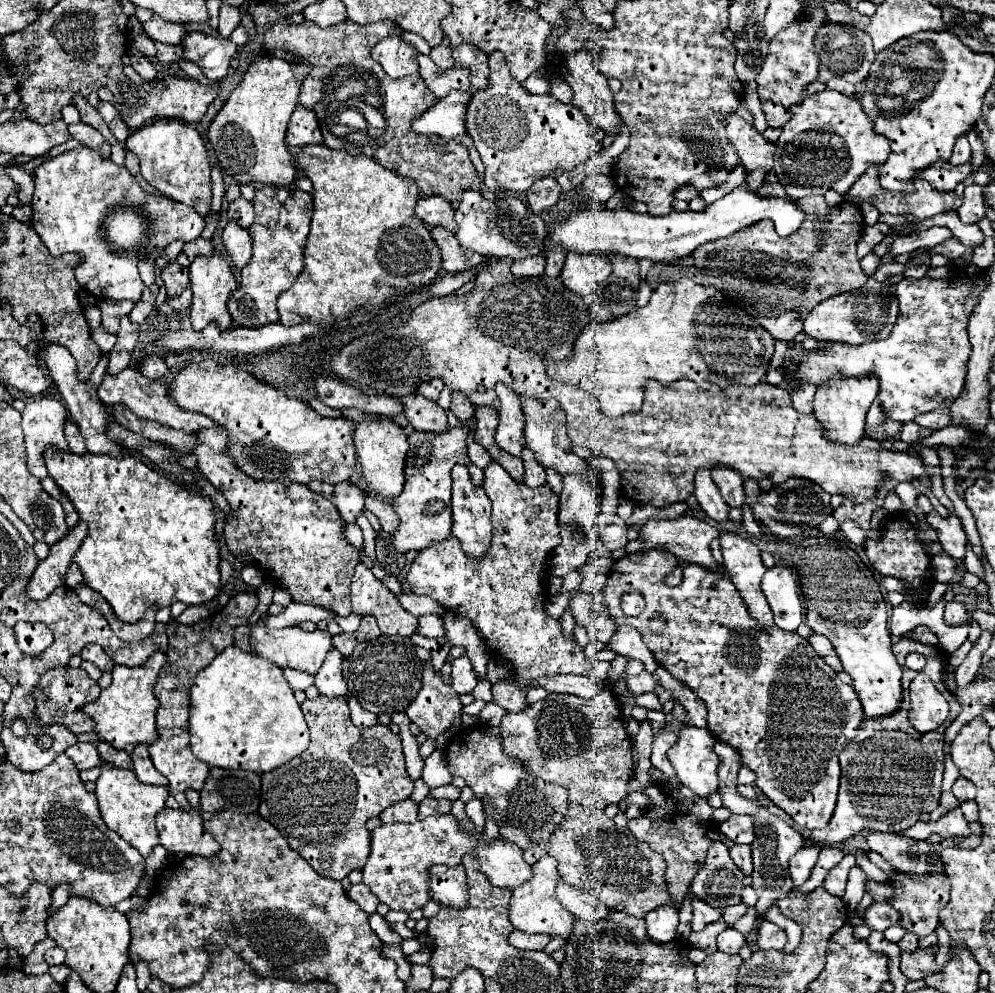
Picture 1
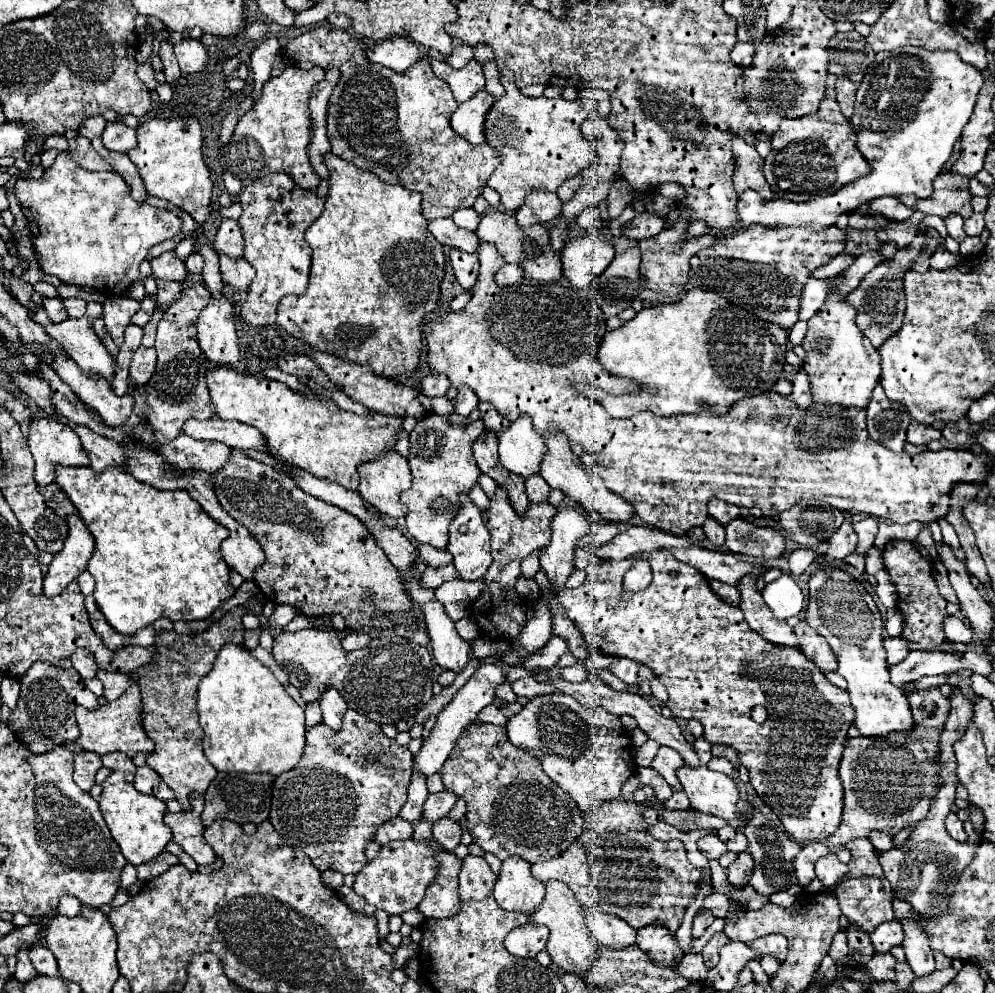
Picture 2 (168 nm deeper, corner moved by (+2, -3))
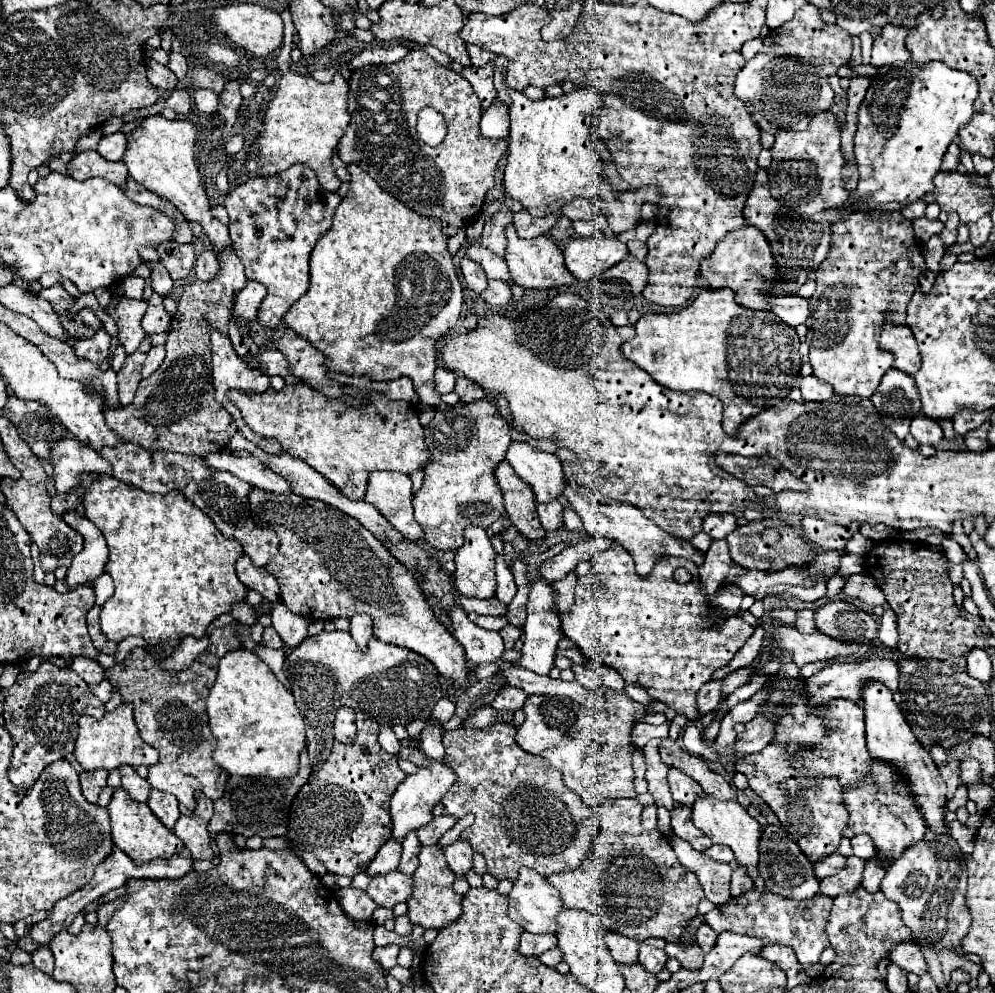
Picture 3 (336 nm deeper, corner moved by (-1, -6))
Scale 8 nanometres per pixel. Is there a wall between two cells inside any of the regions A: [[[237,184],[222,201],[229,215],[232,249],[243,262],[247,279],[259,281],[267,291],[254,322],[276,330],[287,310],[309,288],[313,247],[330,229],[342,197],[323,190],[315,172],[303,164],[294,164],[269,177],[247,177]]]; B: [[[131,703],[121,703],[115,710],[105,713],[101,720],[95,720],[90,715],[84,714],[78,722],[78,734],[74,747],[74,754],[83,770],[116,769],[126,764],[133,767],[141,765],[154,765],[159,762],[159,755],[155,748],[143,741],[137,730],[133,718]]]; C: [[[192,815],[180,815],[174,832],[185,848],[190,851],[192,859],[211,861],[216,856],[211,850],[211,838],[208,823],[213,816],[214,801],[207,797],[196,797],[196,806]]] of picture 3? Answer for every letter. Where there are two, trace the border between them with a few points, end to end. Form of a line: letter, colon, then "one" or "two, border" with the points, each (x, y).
A: one
B: one
C: one

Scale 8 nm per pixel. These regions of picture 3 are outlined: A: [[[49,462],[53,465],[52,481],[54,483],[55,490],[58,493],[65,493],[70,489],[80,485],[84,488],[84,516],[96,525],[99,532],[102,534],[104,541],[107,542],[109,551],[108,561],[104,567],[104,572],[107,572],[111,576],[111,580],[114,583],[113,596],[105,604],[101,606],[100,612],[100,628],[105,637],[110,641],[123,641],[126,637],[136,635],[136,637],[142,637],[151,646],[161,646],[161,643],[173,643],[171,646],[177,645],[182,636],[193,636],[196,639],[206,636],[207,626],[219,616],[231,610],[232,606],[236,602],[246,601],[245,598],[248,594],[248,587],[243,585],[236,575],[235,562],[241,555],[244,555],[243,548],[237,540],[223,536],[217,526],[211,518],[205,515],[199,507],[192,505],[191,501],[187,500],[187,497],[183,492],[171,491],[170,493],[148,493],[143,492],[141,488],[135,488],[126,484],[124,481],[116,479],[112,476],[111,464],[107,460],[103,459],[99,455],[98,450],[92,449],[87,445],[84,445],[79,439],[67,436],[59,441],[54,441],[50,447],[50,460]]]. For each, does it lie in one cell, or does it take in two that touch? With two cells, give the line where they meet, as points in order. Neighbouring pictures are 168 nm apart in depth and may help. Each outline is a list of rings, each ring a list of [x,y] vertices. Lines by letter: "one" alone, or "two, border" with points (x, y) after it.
A: two, border (111, 475), (82, 473), (77, 478), (79, 484)

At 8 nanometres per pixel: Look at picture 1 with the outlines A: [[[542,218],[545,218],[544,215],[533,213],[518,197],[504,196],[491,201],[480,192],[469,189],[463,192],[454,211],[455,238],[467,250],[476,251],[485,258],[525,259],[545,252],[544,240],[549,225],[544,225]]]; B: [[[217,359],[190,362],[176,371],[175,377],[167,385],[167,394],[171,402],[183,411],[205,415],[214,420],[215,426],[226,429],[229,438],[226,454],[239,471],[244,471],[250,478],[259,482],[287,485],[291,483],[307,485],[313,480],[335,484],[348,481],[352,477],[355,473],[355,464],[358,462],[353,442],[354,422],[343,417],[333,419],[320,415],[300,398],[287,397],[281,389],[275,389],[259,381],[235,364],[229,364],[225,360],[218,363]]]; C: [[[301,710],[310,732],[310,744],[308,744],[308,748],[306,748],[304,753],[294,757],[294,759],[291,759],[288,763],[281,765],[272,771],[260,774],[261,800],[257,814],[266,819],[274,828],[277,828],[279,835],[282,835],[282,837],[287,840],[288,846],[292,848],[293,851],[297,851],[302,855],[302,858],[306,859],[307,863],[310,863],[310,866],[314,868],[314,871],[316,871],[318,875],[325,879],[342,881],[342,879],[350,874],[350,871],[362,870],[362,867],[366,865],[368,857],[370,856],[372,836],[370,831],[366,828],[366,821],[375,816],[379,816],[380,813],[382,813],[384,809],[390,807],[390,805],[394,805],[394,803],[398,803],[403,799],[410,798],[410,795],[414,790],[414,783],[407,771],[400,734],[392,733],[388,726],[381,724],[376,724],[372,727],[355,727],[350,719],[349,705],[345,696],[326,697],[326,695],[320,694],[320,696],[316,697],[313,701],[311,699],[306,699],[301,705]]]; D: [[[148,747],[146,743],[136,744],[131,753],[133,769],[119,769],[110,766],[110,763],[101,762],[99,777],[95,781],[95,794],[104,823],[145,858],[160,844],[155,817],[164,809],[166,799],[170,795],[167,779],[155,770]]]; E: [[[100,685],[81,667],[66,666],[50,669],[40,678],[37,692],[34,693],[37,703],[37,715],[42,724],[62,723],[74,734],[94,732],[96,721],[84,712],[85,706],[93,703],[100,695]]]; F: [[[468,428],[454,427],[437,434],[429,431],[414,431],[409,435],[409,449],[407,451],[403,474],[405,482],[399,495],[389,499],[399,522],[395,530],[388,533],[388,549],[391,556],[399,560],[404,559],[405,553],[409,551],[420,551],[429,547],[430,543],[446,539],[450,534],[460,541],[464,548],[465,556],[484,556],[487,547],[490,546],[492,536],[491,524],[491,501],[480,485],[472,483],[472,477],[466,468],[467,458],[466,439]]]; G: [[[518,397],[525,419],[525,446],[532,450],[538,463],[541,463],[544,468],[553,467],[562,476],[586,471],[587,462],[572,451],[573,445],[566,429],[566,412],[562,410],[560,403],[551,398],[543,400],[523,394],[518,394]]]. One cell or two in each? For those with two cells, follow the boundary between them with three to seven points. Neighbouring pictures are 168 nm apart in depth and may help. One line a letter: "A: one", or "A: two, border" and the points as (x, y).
A: one
B: one
C: one
D: two, border (133, 769), (135, 775), (142, 782), (166, 786)
E: one
F: two, border (465, 465), (457, 463), (450, 470), (451, 533)
G: one

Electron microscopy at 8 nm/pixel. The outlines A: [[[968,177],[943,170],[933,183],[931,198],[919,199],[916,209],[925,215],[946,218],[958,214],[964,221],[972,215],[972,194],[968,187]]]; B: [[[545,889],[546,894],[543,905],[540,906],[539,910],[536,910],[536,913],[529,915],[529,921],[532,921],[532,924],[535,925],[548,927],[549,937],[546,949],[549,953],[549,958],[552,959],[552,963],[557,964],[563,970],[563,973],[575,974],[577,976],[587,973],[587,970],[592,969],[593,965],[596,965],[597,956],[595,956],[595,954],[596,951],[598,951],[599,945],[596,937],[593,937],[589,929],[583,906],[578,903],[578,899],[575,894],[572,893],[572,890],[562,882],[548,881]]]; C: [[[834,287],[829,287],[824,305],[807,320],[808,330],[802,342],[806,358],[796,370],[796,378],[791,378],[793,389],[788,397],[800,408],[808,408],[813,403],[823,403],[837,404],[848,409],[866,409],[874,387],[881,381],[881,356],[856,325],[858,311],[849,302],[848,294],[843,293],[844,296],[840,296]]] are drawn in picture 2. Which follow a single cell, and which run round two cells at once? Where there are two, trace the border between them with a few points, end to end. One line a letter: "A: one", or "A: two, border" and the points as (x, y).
A: one
B: one
C: two, border (800, 368), (808, 377), (813, 402)

